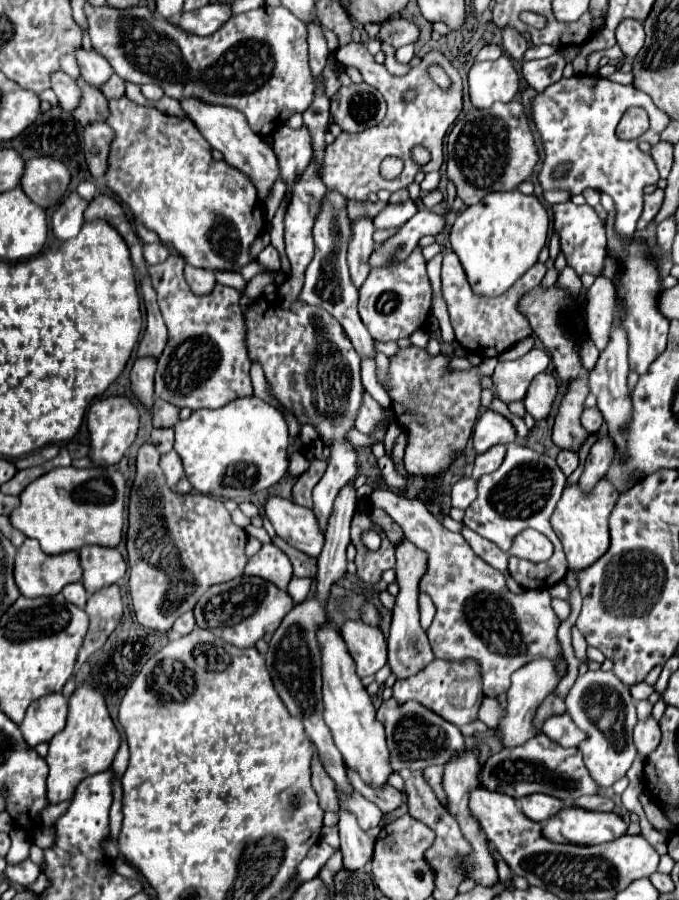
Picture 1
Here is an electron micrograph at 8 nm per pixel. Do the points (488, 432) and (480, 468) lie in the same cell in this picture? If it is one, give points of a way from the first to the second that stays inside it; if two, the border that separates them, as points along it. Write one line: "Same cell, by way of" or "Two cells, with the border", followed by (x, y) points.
Two cells, with the border (478, 454), (485, 453), (485, 451), (488, 451), (491, 447), (494, 447), (498, 444), (503, 444), (506, 446)

